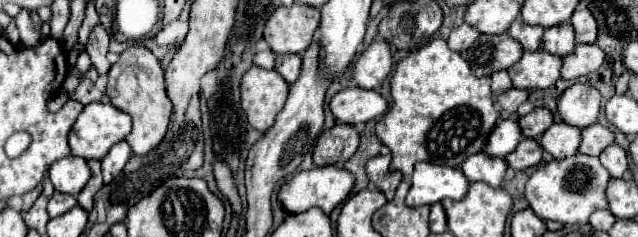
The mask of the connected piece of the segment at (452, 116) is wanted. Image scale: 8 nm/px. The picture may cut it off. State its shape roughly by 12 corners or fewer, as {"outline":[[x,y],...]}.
{"outline":[[443,39],[401,59],[375,127],[411,177],[461,167],[499,119]]}

